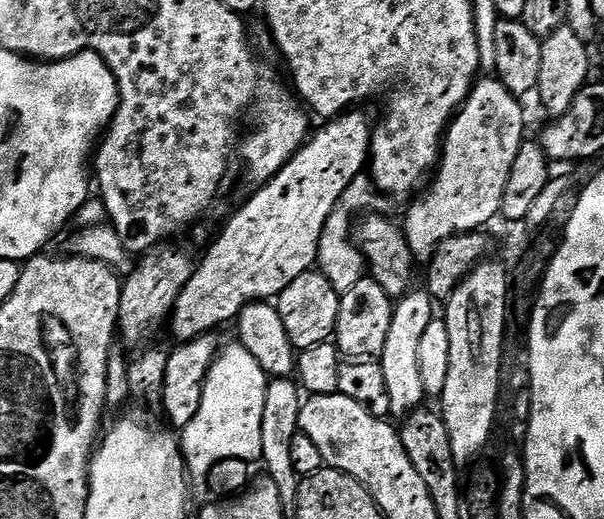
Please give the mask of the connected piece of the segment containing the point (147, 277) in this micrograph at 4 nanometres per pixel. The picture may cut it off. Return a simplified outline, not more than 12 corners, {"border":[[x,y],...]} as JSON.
{"border":[[160,245],[122,280],[117,335],[139,349],[197,266]]}

